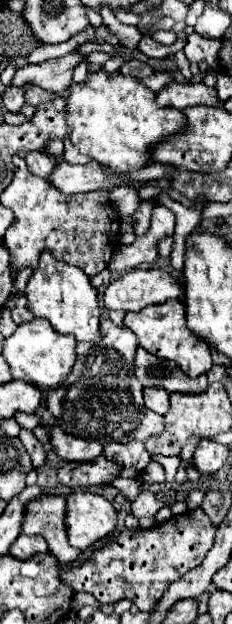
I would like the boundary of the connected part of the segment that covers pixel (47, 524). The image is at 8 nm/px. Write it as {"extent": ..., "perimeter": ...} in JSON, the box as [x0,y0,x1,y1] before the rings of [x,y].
{"extent":[21,494,79,564],"perimeter":[[[43,494],[31,500],[31,504],[25,506],[21,532],[41,534],[49,544],[49,552],[59,560],[59,564],[71,564],[79,556],[79,550],[67,542],[63,496]]]}

